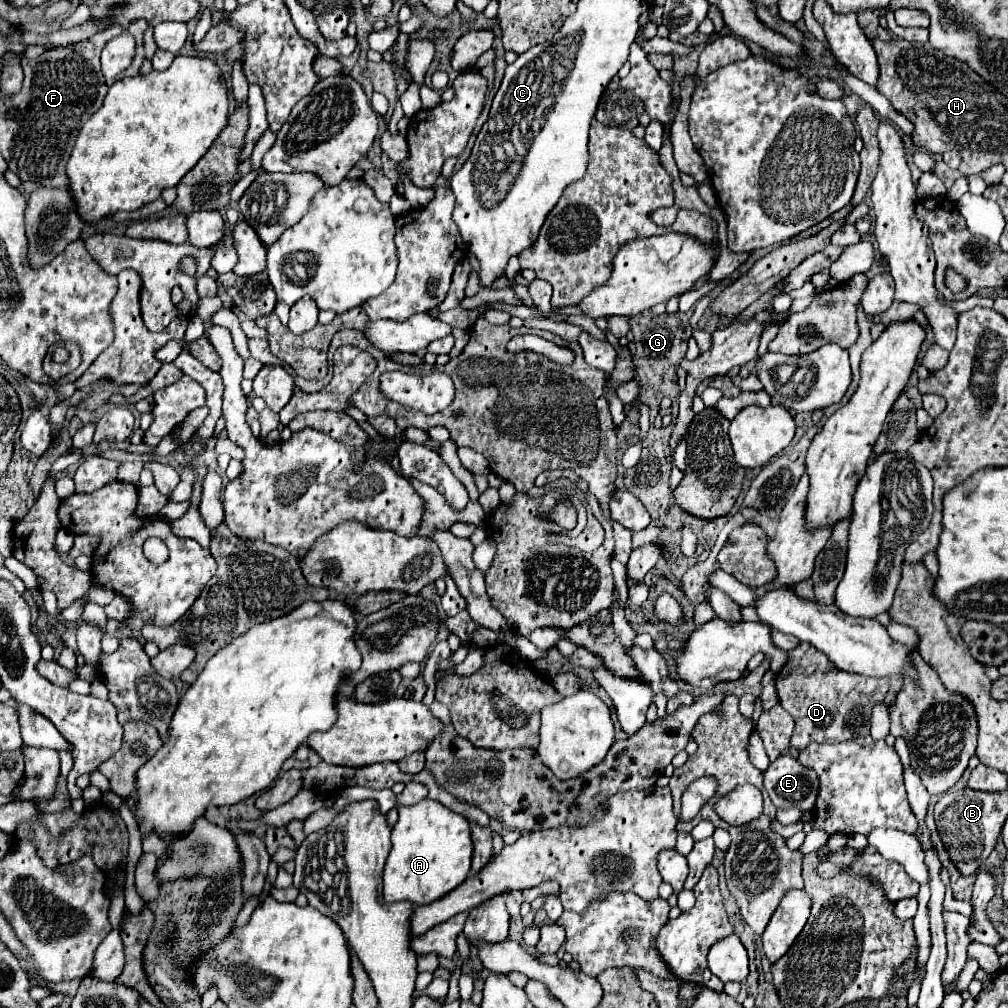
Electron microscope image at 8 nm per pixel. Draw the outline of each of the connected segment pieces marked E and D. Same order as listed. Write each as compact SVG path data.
M780 755L776 761L770 763L770 767L764 771L764 787L778 809L802 809L802 811L812 811L818 799L818 789L820 789L820 779L814 773L814 769L804 767L796 757L792 755Z
M800 643L796 649L792 649L788 663L776 675L776 691L780 697L780 705L796 719L796 729L790 741L790 745L796 749L804 749L810 743L842 743L848 739L868 735L870 733L870 709L874 703L884 701L884 695L888 689L890 689L890 681L884 677L866 677L860 673L848 673L848 671L834 669L830 659L810 643Z

